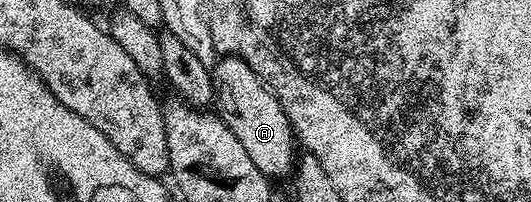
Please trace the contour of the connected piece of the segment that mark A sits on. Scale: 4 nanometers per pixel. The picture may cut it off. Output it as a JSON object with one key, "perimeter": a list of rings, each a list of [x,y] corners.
{"perimeter":[[[225,55],[211,68],[212,84],[216,90],[214,100],[215,110],[220,120],[238,137],[242,149],[250,156],[250,161],[258,165],[258,169],[269,180],[277,181],[283,175],[291,176],[294,164],[298,158],[298,140],[292,134],[292,126],[282,109],[282,105],[276,100],[275,95],[268,90],[268,84],[263,83],[236,55]]]}

